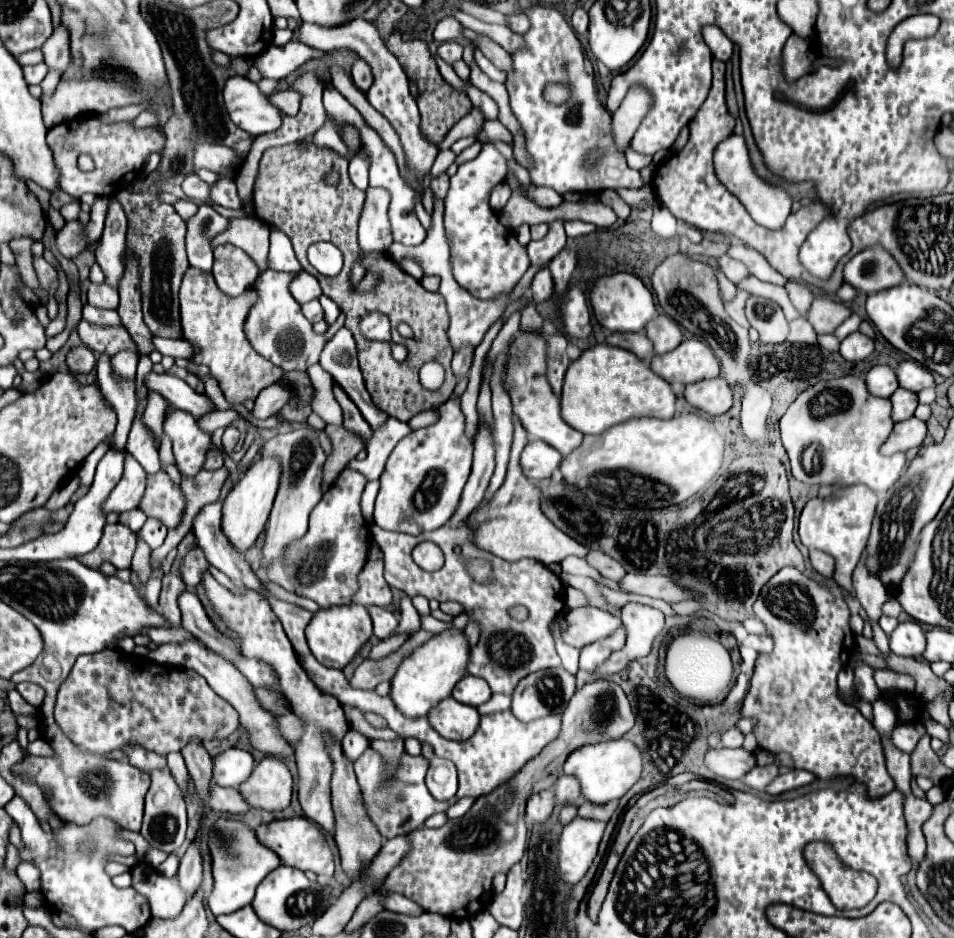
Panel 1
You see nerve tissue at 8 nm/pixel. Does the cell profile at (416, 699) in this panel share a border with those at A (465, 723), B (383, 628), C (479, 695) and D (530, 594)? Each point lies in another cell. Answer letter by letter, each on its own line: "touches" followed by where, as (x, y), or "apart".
A: touches (435, 704)
B: apart
C: touches (456, 683)
D: touches (468, 659)

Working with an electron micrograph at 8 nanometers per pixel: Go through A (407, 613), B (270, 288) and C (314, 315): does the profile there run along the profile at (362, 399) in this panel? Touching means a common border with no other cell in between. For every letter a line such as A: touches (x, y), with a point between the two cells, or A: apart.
A: apart
B: touches (328, 340)
C: apart

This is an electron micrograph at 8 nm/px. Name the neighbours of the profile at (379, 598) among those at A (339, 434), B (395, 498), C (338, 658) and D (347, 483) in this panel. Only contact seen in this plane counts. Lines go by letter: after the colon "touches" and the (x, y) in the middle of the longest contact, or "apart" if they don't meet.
A: apart
B: apart
C: touches (359, 603)
D: touches (358, 581)

